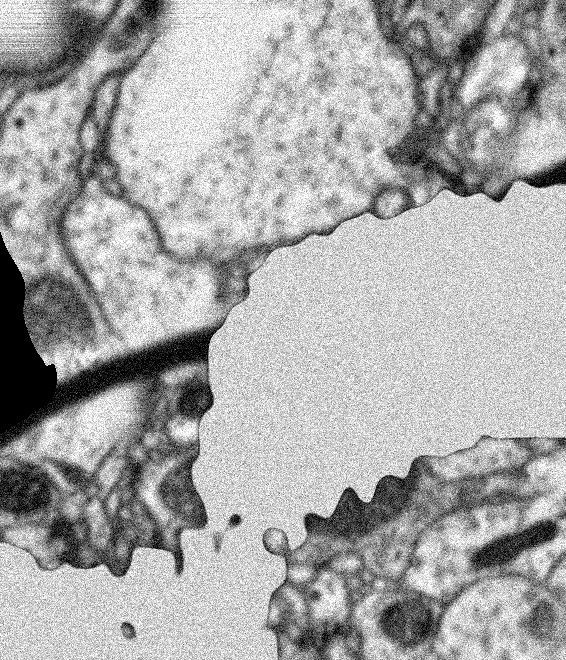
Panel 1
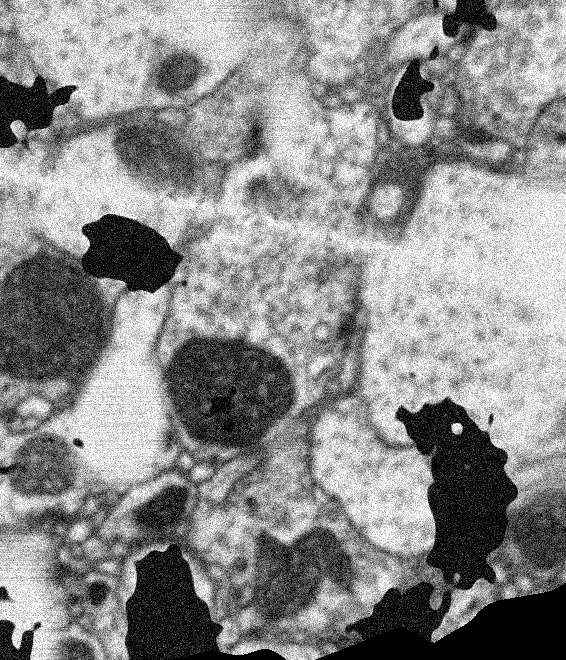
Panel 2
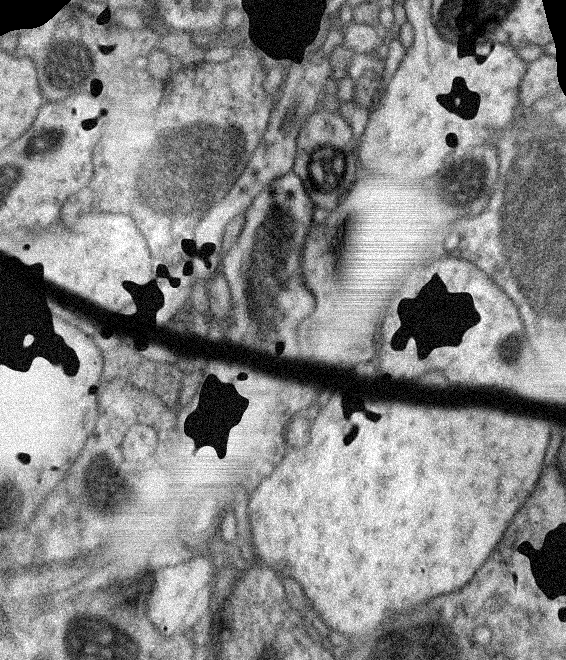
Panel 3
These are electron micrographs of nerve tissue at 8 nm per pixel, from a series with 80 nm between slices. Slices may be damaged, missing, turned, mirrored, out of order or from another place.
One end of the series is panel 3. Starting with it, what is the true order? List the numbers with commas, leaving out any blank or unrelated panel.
3, 1, 2

